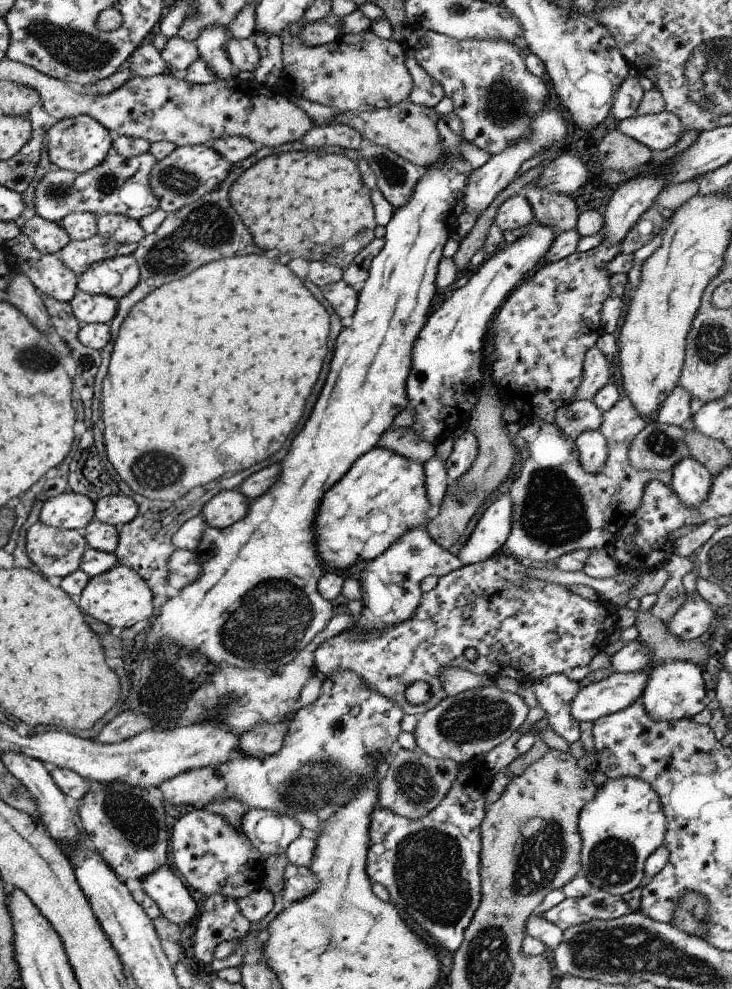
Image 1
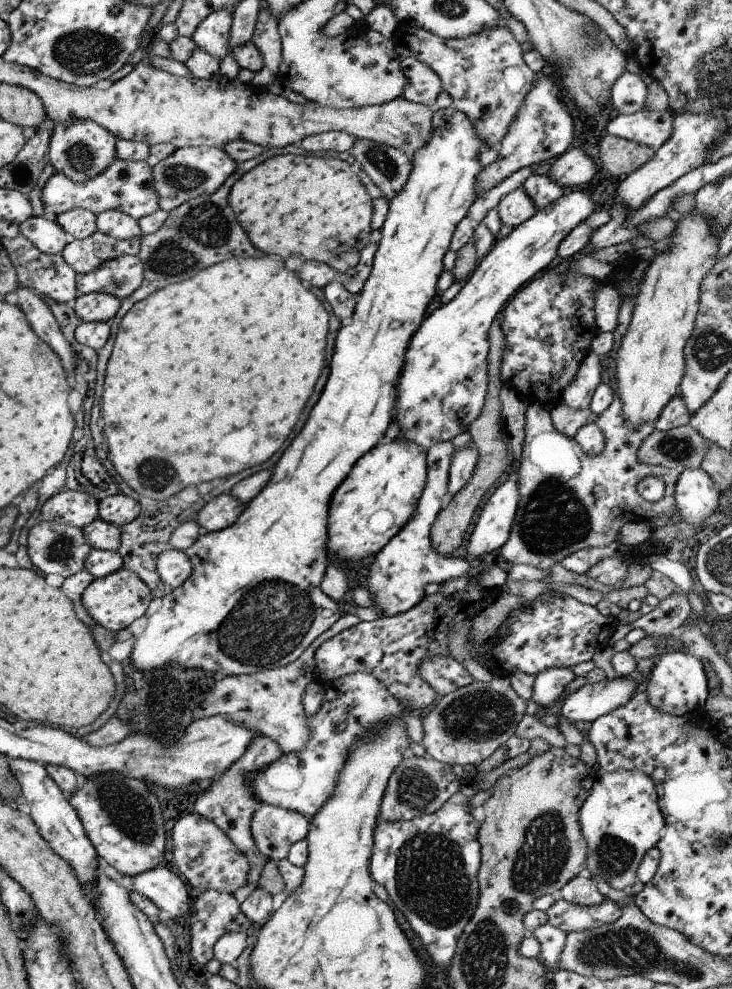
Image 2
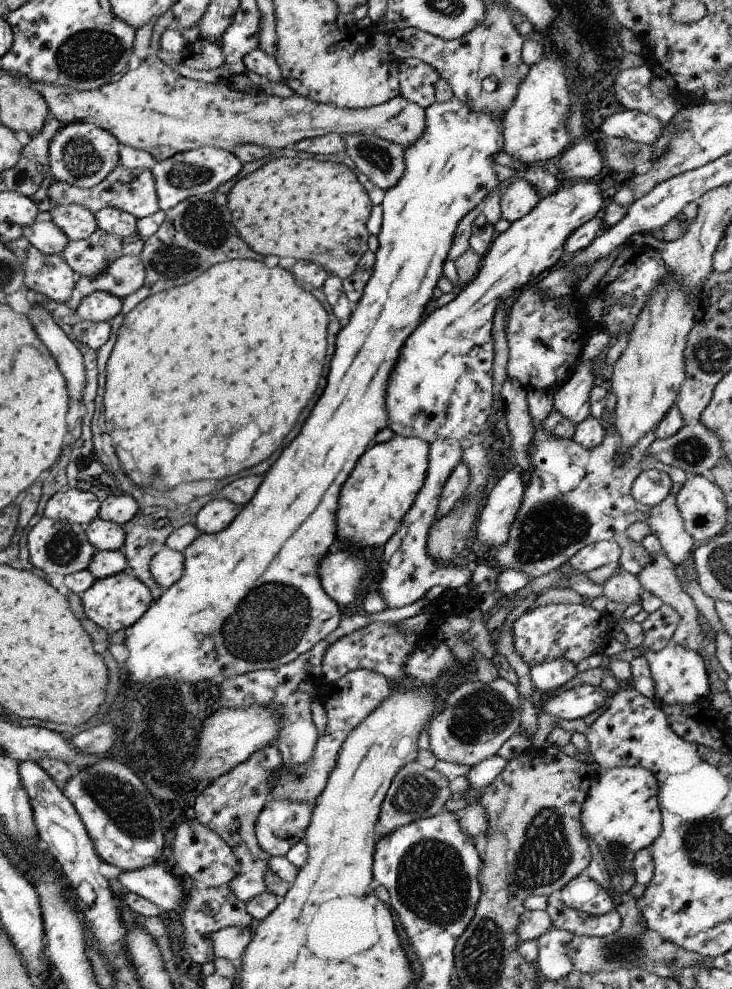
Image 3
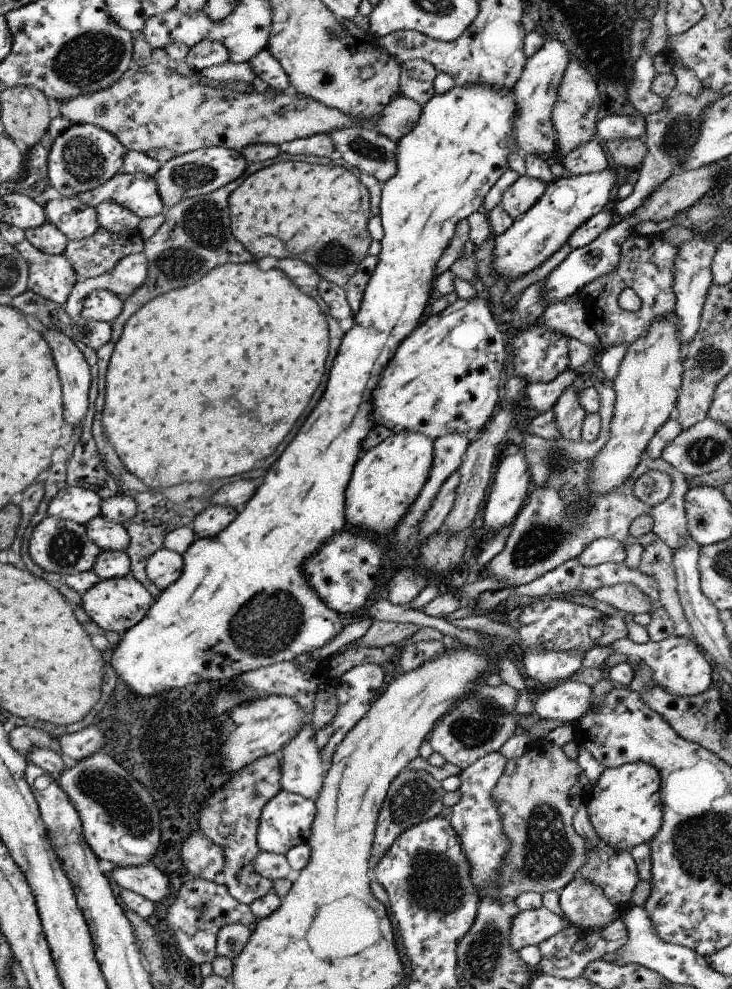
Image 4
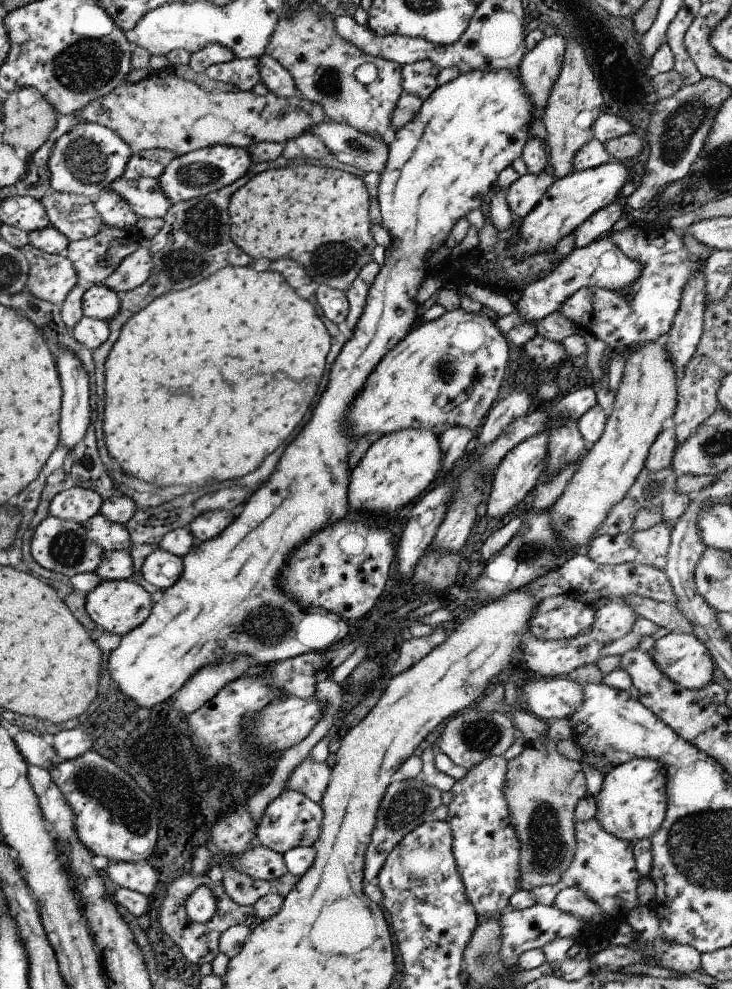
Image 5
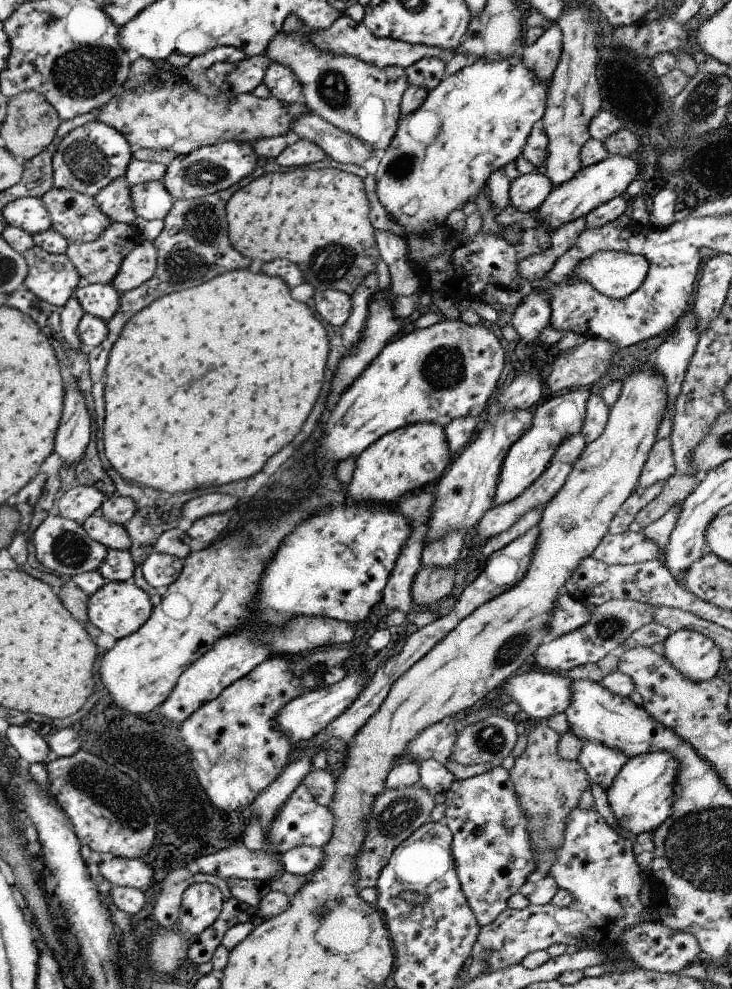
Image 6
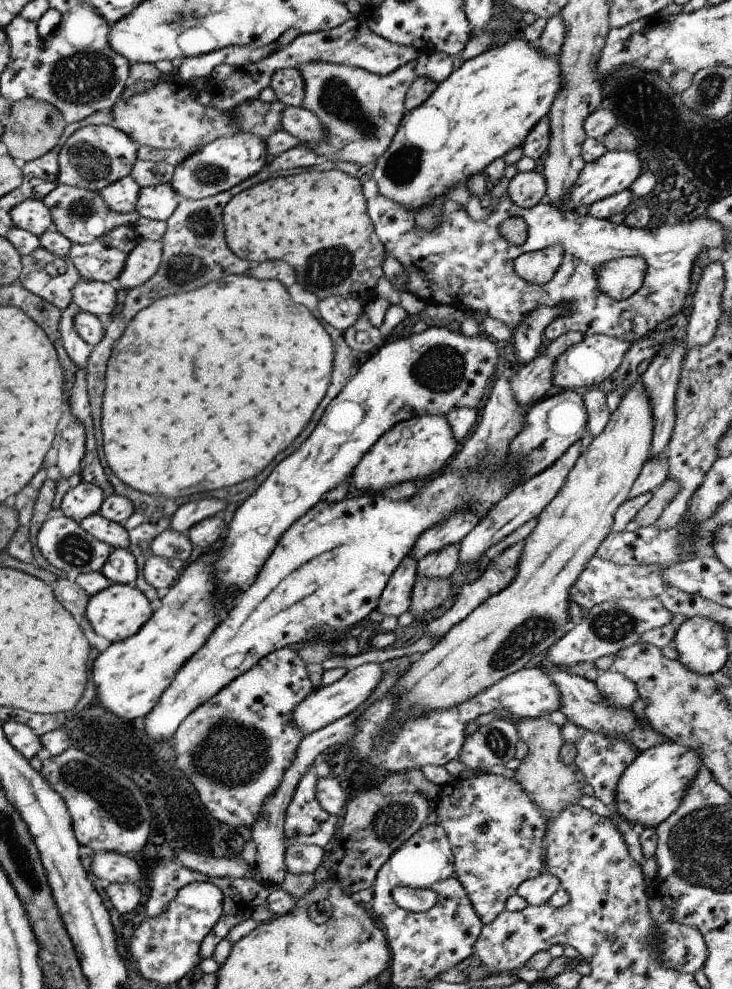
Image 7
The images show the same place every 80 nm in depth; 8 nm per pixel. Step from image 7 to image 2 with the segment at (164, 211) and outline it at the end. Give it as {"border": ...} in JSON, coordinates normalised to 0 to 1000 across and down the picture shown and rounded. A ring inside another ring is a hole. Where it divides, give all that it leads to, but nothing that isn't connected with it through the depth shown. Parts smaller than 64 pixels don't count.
{"border":[[[157,158],[149,168],[135,176],[107,185],[74,173],[56,190],[59,214],[61,218],[77,219],[81,215],[102,209],[124,213],[128,217],[145,212],[161,212],[189,223],[217,211],[216,198],[209,190],[206,167],[204,163],[169,163]]]}

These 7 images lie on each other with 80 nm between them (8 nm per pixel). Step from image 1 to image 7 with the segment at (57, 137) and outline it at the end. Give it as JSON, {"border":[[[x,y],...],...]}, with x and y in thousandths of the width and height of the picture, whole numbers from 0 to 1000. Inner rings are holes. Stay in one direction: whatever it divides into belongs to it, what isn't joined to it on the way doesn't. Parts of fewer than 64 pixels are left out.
{"border":[[[120,126],[102,131],[79,148],[78,185],[134,195],[149,186],[173,179],[186,164],[190,148],[150,126]]]}

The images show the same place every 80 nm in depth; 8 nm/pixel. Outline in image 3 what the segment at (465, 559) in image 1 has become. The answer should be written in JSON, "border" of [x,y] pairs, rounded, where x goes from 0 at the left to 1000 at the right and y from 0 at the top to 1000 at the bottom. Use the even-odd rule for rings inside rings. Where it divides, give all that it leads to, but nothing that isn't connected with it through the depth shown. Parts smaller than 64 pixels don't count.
{"border":[[[701,473],[691,477],[682,478],[682,483],[663,504],[663,512],[657,514],[654,524],[652,524],[652,534],[649,536],[649,546],[652,550],[668,554],[671,552],[680,554],[686,552],[694,544],[694,537],[704,525],[704,520],[712,512],[714,506],[714,495],[717,495],[717,486],[712,478],[704,477]]]}

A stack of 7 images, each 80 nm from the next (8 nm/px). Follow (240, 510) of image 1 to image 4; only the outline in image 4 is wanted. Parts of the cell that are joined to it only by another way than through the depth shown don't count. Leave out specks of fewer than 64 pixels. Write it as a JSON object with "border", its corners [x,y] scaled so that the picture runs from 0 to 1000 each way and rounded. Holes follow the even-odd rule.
{"border":[[[290,510],[283,512],[264,524],[261,536],[266,540],[266,545],[286,544],[302,538],[318,524],[321,516],[313,512],[299,512]]]}

